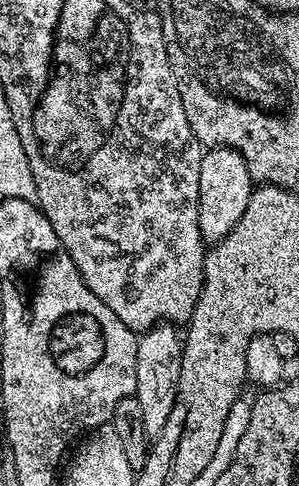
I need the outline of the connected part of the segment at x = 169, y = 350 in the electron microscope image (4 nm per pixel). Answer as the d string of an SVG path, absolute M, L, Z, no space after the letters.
M161 322L155 328L149 328L136 341L136 397L138 406L142 406L142 426L146 428L149 438L154 438L166 426L166 418L170 418L170 410L174 410L174 398L176 397L176 383L178 374L182 370L182 347L181 335L171 328L171 323Z

